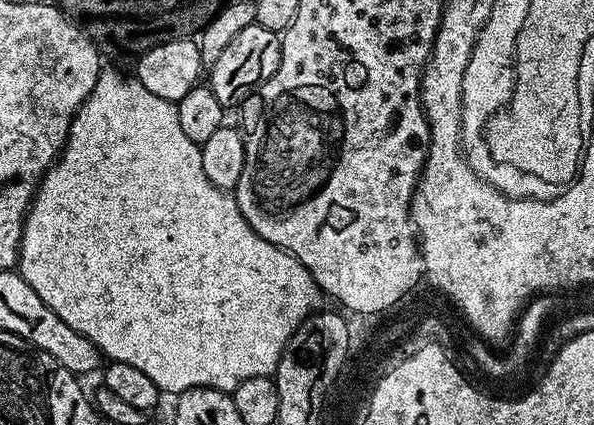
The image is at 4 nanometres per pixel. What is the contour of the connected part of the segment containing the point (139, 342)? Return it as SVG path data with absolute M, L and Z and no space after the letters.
M109 67L102 71L101 77L95 82L95 90L91 90L89 97L79 106L79 110L71 122L71 130L65 139L65 147L61 149L59 159L42 176L41 182L37 186L37 193L33 195L33 202L29 205L28 212L25 213L25 225L21 235L19 253L19 271L21 277L27 282L27 286L31 286L31 290L35 290L35 294L39 294L39 298L43 298L43 302L47 306L51 306L51 310L55 310L55 314L59 314L59 318L63 318L63 322L67 322L67 326L71 326L71 330L77 330L79 334L83 334L83 338L91 338L91 342L95 342L102 357L108 358L110 361L127 362L127 366L139 366L139 370L143 370L143 374L147 374L147 378L151 378L151 382L155 382L155 386L165 394L169 394L169 392L180 394L192 388L217 388L221 392L231 394L240 384L247 382L247 378L273 376L277 371L277 364L281 361L281 355L287 342L297 333L299 325L313 315L315 309L320 305L317 303L323 299L323 293L318 288L315 278L305 269L304 265L300 264L289 252L284 252L279 246L275 246L271 242L259 238L259 234L255 234L255 230L247 222L247 218L243 218L243 214L239 210L236 195L219 190L215 186L211 186L211 182L207 182L207 174L203 174L201 145L191 142L191 138L187 138L187 134L183 134L182 128L179 127L176 103L167 98L159 98L159 94L151 94L151 90L147 90L147 86L140 84L132 75L124 76L123 73L116 72L115 69Z

